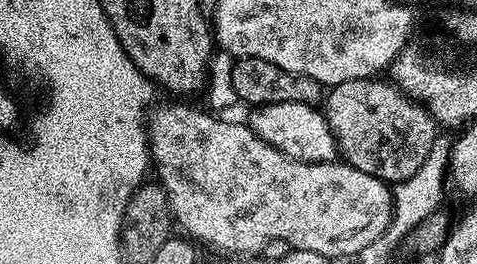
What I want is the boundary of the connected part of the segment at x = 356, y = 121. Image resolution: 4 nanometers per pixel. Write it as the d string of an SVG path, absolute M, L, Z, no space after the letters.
M374 76L343 80L343 84L332 87L324 95L323 113L337 141L340 157L348 165L354 166L359 172L367 172L367 176L375 176L380 182L396 184L419 171L423 160L427 159L427 154L431 151L432 142L439 136L439 126L420 102L409 98L392 81L380 82L379 79L380 77Z

